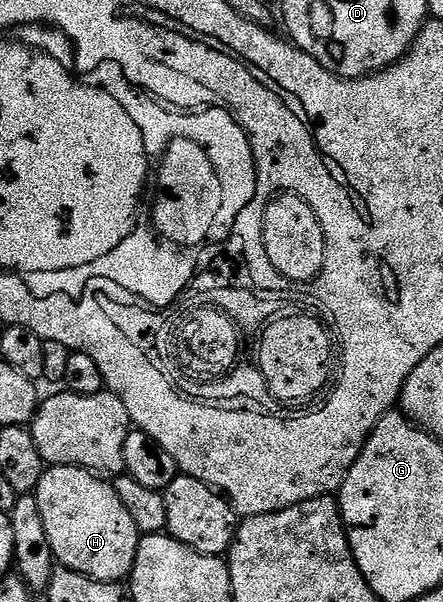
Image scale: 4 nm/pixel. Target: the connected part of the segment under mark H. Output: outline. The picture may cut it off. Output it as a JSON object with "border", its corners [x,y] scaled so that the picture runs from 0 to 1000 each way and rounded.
{"border":[[[117,772],[97,786],[81,824],[90,836],[90,862],[99,862],[99,884],[108,887],[108,902],[117,902],[122,930],[138,944],[199,955],[219,965],[275,968],[291,960],[307,935],[316,887],[246,797],[178,772]]]}

